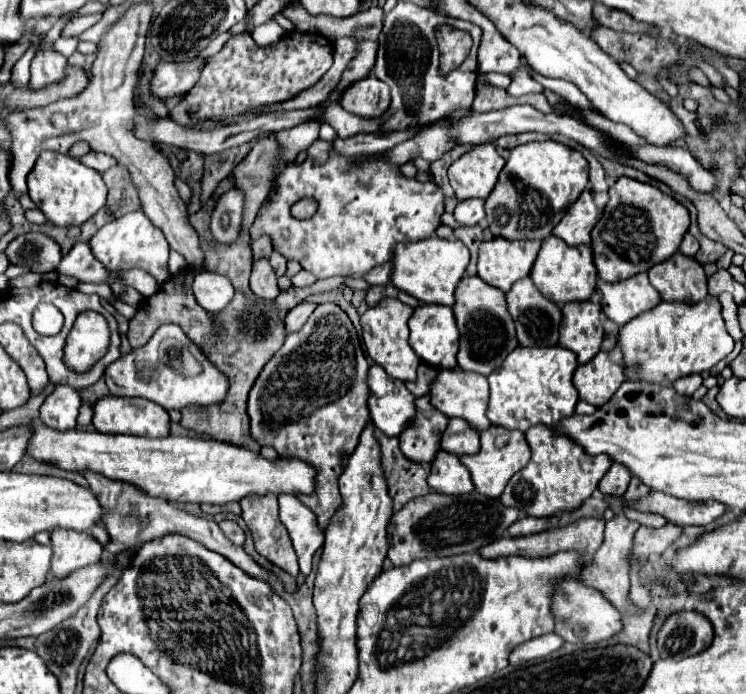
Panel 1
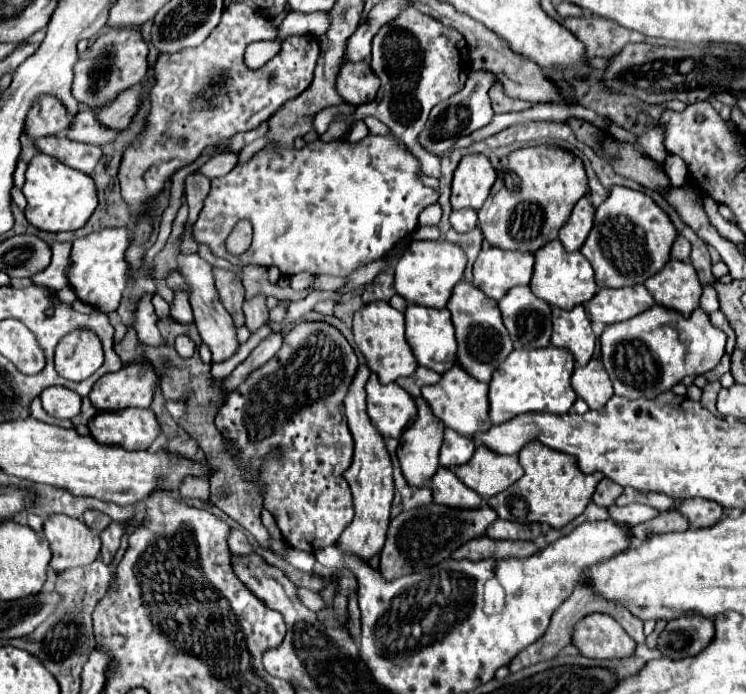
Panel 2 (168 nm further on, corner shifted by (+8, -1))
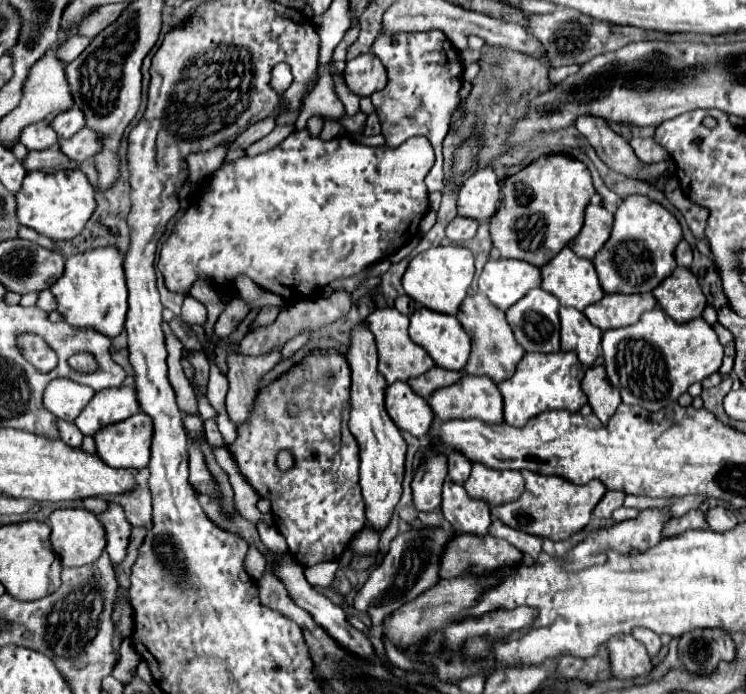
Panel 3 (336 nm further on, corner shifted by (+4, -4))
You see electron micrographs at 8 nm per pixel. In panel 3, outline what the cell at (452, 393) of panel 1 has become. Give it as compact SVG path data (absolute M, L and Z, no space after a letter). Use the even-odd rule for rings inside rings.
M462 375L454 385L436 389L428 399L432 411L440 421L450 419L480 419L484 423L502 423L502 395L486 375Z

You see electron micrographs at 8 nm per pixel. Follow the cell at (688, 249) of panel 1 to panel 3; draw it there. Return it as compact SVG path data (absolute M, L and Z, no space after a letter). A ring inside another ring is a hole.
M684 239L676 247L676 261L680 267L690 267L692 263L692 247Z

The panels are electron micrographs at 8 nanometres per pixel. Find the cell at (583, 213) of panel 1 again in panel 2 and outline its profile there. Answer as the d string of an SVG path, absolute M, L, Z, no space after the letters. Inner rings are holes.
M584 196L576 202L570 220L560 230L560 242L564 244L564 248L568 252L580 250L590 234L592 224L594 224L594 206Z

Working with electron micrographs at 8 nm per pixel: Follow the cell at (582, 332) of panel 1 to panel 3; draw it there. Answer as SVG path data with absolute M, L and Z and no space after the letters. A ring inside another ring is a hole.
M560 307L560 321L562 321L562 337L560 345L562 351L574 351L584 367L590 367L600 349L602 331L594 327L582 311Z

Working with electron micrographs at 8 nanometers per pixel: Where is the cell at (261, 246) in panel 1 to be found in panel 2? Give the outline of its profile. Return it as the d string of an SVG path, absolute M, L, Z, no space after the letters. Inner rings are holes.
M246 266L244 268L244 276L242 276L242 284L246 288L246 300L252 300L254 296L274 296L278 300L290 299L298 301L308 296L312 289L303 291L294 291L289 286L286 288L278 288L276 284L270 284L266 278L266 270L260 266Z

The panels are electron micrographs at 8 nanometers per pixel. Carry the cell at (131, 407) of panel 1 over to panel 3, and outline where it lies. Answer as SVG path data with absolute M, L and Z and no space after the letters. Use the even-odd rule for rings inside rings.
M136 413L130 419L102 427L96 435L96 453L110 467L142 469L150 461L152 419Z

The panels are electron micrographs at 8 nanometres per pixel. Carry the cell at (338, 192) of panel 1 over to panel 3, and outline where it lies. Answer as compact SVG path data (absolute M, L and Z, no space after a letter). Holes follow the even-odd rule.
M306 129L296 131L296 133L288 135L282 143L278 143L276 147L266 151L266 153L260 153L256 157L240 157L238 161L228 163L228 165L220 167L218 171L214 171L212 177L210 177L210 183L212 183L210 191L206 195L198 197L198 201L194 199L190 203L188 211L178 219L172 235L162 245L160 259L158 259L158 269L164 275L166 287L170 291L176 291L176 293L188 293L192 283L198 277L204 277L204 279L210 277L212 283L216 283L218 287L228 287L230 295L236 297L232 285L234 285L234 277L242 273L242 275L248 275L256 285L260 285L262 289L272 291L272 293L276 293L276 283L278 283L280 285L278 295L282 299L284 299L284 285L294 289L294 293L298 297L306 297L306 295L310 295L310 291L326 287L334 279L354 277L354 275L362 273L366 267L374 265L376 261L382 261L382 259L390 257L396 249L400 249L412 237L418 235L418 223L430 209L428 189L424 185L424 177L428 175L432 165L434 165L434 149L430 147L430 141L426 141L424 137L410 137L408 141L404 141L402 145L392 149L392 147L386 147L386 145L384 147L366 147L366 145L360 145L360 143L352 141L348 135L342 135L342 137L336 137L336 139L330 139L330 141L322 141L320 137L310 137Z

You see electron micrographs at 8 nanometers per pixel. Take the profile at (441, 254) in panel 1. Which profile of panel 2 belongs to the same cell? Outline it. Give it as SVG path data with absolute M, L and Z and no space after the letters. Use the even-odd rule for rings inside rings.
M416 240L406 246L406 250L396 262L394 290L412 304L446 308L452 296L452 288L462 280L464 268L466 268L466 254L458 244L446 240L436 240L436 242Z

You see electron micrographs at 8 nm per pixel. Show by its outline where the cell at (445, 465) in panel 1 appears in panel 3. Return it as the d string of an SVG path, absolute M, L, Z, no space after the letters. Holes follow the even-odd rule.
M446 479L442 489L442 505L440 505L446 521L458 533L478 533L486 535L492 523L490 505L480 499L472 499L466 489L450 479Z

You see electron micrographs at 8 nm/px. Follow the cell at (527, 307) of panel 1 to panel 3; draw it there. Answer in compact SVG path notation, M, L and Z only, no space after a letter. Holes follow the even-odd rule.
M542 289L528 291L518 303L514 303L506 311L506 319L514 331L516 341L524 347L524 351L542 351L554 353L560 349L560 319L558 319L558 299Z

